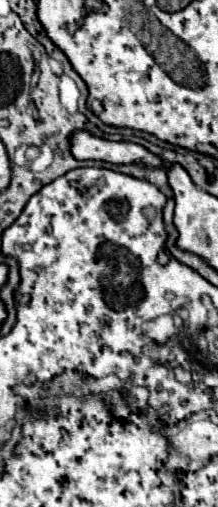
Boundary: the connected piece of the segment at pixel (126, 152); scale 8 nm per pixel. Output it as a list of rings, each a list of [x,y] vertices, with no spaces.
[[[75,132],[71,136],[71,154],[77,160],[101,160],[109,164],[133,164],[141,162],[143,166],[161,166],[157,158],[147,148],[133,142],[109,142],[89,132]]]

